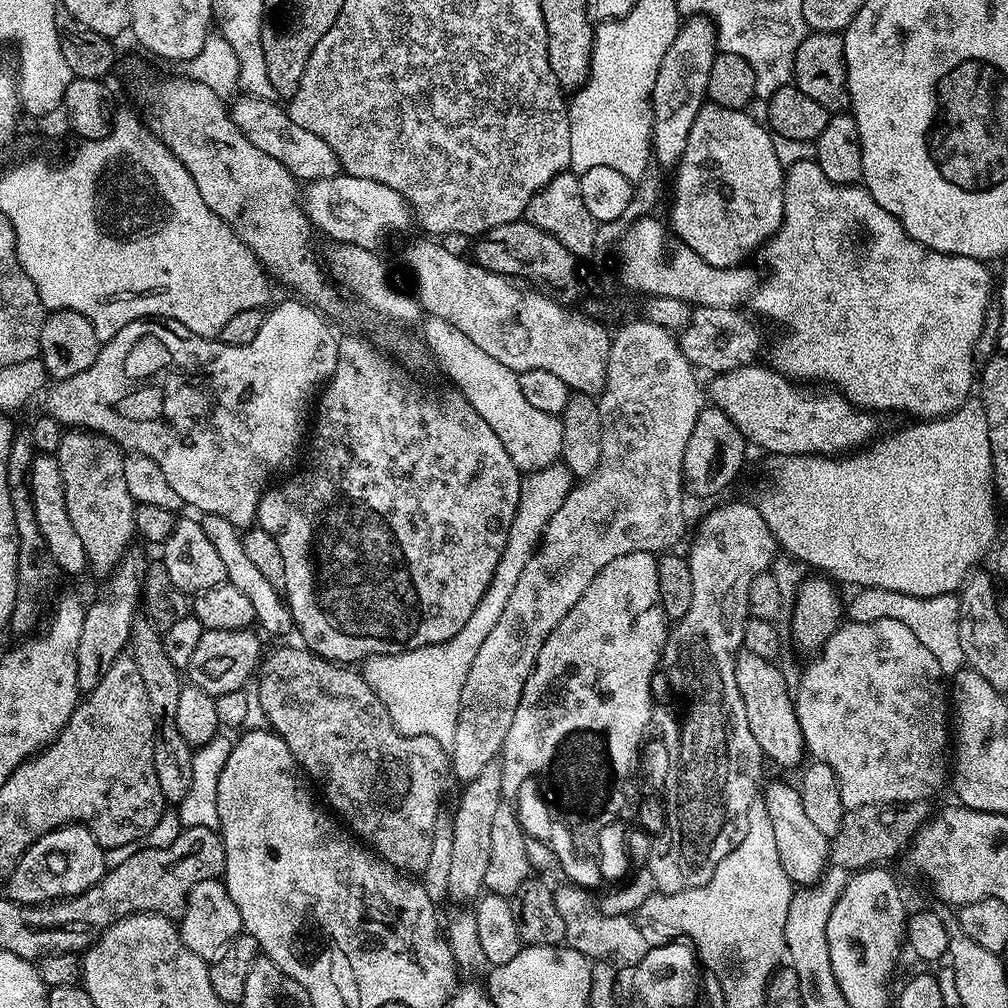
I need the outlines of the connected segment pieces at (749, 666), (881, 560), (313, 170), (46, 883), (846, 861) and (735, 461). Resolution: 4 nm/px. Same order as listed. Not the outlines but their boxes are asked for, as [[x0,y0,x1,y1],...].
[[734,650,802,764],[754,398,996,596],[230,94,341,182],[7,823,105,904],[829,800,933,871],[684,406,750,496]]

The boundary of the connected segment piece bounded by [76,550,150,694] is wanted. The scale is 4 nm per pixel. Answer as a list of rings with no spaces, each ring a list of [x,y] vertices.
[[[135,550],[125,552],[123,558],[118,562],[118,566],[112,571],[110,577],[112,589],[102,593],[93,604],[89,603],[85,607],[82,634],[78,637],[78,654],[76,655],[78,686],[81,693],[92,692],[94,686],[98,686],[102,674],[106,674],[106,670],[110,670],[114,658],[125,655],[132,623],[138,614],[142,581],[149,563],[149,557],[144,557],[140,552],[135,552]]]

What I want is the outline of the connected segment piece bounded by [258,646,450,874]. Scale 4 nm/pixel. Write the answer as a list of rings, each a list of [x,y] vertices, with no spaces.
[[[299,647],[280,648],[263,661],[258,681],[260,708],[268,719],[267,727],[290,746],[290,754],[294,754],[301,769],[310,776],[312,772],[313,778],[320,780],[326,804],[328,799],[327,807],[367,847],[401,872],[420,874],[427,866],[433,839],[438,835],[436,819],[440,816],[440,799],[444,796],[444,783],[450,780],[449,749],[429,736],[402,734],[394,726],[386,706],[382,706],[382,698],[374,694],[359,671],[323,660],[307,647]]]

